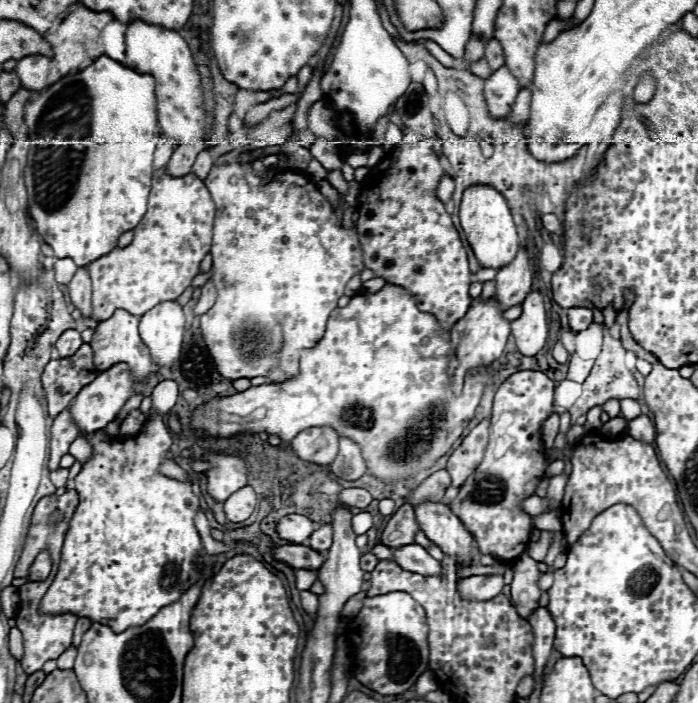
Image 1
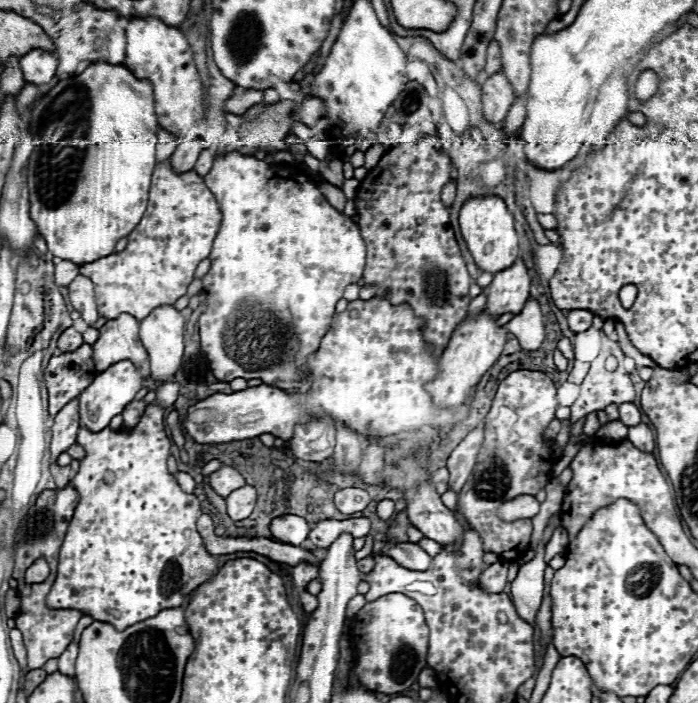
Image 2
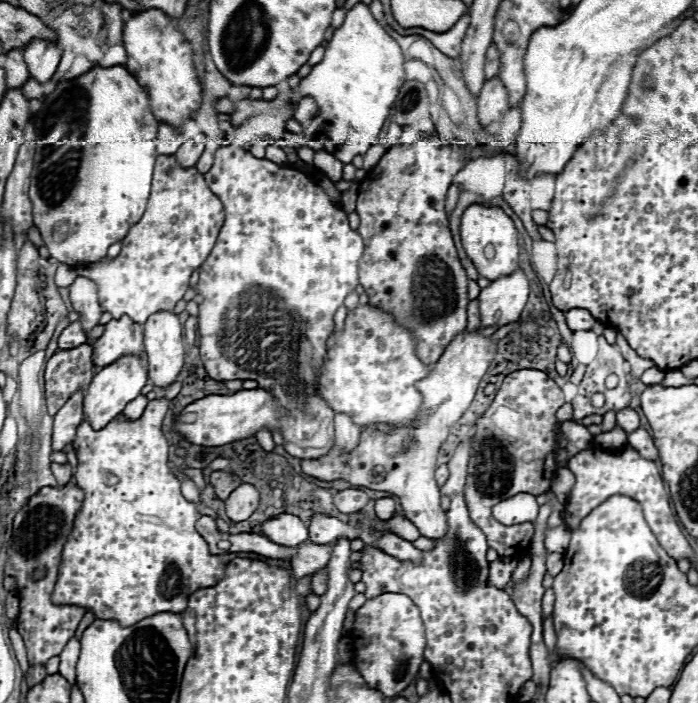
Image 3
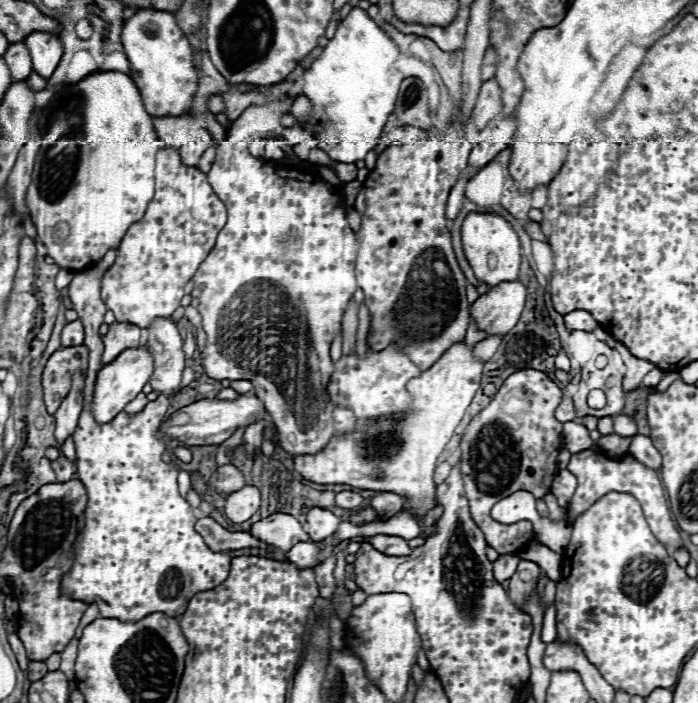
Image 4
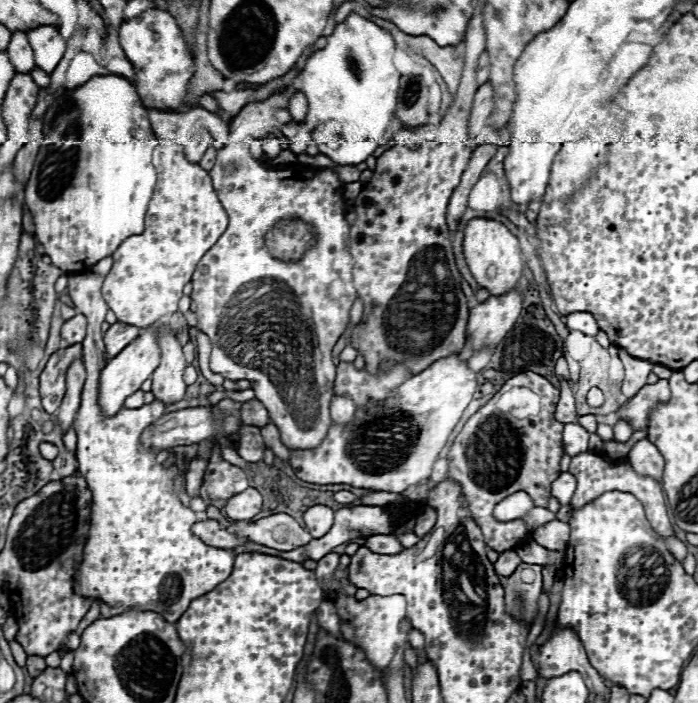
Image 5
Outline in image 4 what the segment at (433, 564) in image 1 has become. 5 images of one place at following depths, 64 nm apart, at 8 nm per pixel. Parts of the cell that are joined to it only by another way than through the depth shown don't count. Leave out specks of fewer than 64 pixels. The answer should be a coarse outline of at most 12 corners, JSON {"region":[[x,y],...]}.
{"region":[[378,534],[370,544],[388,556],[408,556],[404,538]]}

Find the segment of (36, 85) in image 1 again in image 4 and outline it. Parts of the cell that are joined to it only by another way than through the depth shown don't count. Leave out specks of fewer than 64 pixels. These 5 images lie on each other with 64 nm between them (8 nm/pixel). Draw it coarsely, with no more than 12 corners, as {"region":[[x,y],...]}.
{"region":[[34,32],[30,48],[34,72],[50,78],[64,52],[60,38]]}

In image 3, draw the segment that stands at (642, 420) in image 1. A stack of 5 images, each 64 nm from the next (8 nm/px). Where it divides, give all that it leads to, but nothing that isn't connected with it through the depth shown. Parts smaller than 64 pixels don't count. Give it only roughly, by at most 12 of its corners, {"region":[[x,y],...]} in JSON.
{"region":[[644,428],[628,434],[628,444],[642,456],[658,462],[658,450]]}

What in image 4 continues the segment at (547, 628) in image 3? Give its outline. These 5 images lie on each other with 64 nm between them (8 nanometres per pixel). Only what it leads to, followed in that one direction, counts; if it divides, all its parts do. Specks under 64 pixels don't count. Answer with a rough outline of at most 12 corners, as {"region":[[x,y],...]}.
{"region":[[556,606],[544,614],[540,640],[550,644],[556,638]]}

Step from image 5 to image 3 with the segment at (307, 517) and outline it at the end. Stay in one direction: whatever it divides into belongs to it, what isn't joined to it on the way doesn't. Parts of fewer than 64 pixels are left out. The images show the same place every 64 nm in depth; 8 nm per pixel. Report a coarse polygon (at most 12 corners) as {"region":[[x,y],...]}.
{"region":[[314,514],[308,522],[310,540],[328,544],[348,530],[334,516]]}

